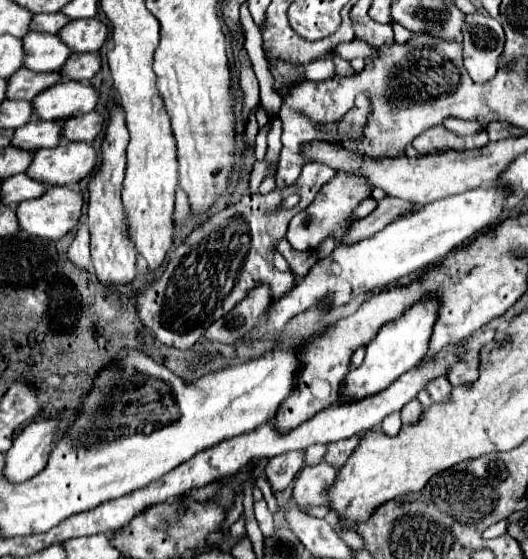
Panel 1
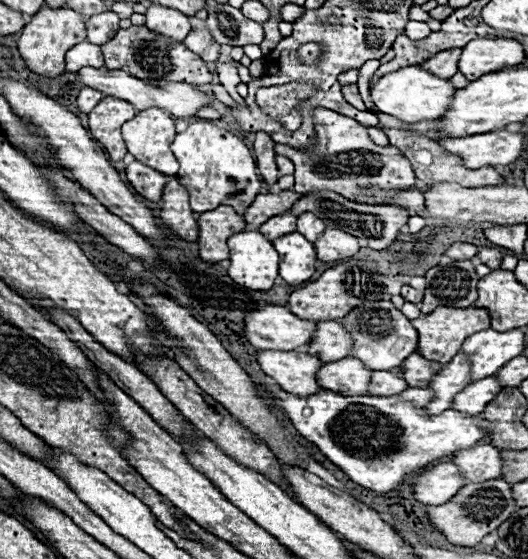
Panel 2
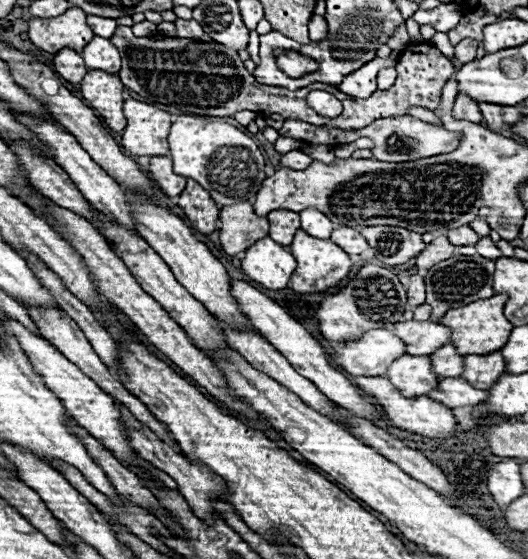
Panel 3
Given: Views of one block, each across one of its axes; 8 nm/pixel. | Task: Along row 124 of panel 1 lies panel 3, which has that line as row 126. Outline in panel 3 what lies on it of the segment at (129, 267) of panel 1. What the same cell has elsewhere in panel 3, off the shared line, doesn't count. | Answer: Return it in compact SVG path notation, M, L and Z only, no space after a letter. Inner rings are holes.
M92 70L80 82L80 92L84 100L98 112L98 116L106 122L106 126L114 132L124 130L124 84L118 76L106 74L102 70Z

